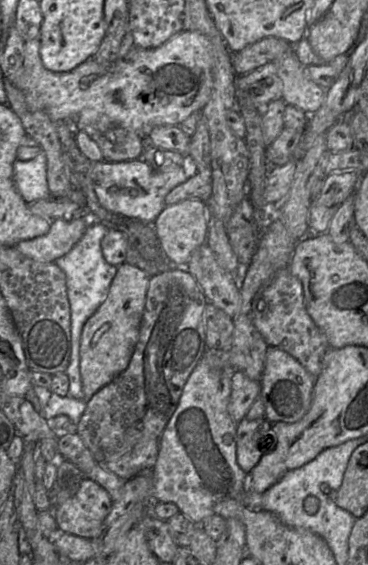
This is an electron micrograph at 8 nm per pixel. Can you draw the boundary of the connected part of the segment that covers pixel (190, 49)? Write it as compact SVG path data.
M183 30L175 35L173 35L169 40L156 48L144 49L140 47L133 46L129 52L122 58L114 62L98 63L92 57L84 61L74 69L68 72L53 72L46 69L42 63L40 57L40 41L39 39L31 39L24 42L24 52L25 60L24 66L26 73L28 74L29 88L23 92L26 103L31 110L41 111L45 113L49 119L52 121L69 121L72 118L81 119L85 123L94 125L102 130L108 127L119 125L121 127L131 129L136 133L140 133L145 136L150 129L159 126L176 126L180 125L184 120L186 120L191 114L195 112L200 112L208 103L212 88L213 88L213 75L212 69L214 65L214 59L212 56L212 45L209 39L198 31L187 31Z

